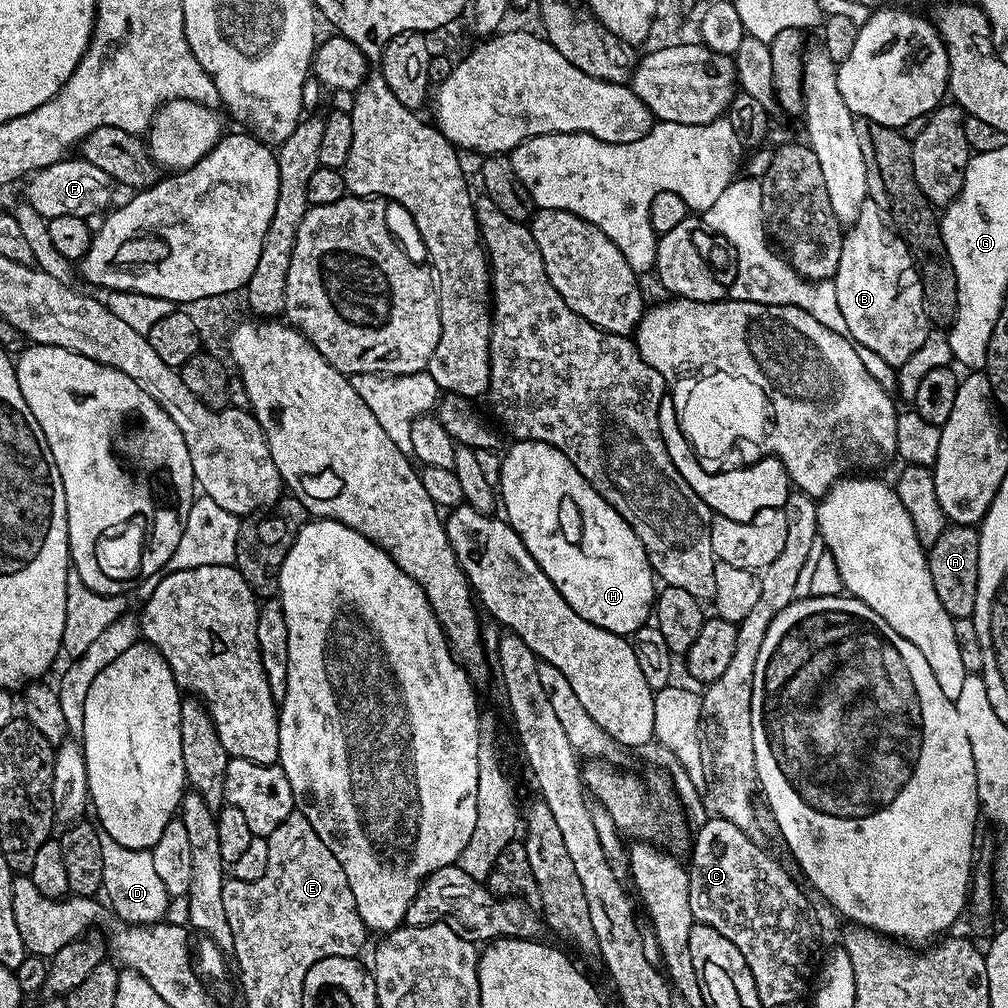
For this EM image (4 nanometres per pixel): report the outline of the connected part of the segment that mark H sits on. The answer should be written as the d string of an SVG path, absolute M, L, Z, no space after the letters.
M516 440L508 453L501 459L500 484L498 496L502 501L502 512L510 525L522 538L526 550L538 562L540 569L554 582L554 586L566 598L566 602L586 622L594 622L594 626L602 626L602 630L610 630L614 634L628 638L640 627L649 623L654 612L658 580L648 560L648 551L638 542L638 534L602 498L598 490L554 446L537 440Z

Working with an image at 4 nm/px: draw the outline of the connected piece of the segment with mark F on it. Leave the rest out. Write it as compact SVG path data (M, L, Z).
M72 159L55 160L50 166L33 172L27 177L26 203L34 210L38 210L38 214L42 214L47 221L59 216L82 216L85 218L95 216L103 213L113 203L113 201L111 202L113 185L110 183L108 175L102 170L98 170L98 166L94 166L89 160Z

